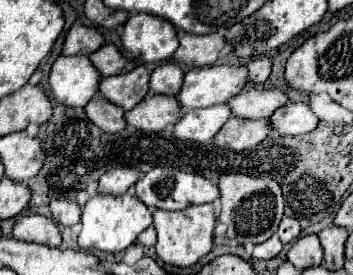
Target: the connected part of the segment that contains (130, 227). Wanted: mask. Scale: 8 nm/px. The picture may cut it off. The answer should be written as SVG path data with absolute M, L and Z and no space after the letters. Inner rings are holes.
M133 190L113 196L113 194L95 194L85 206L81 214L81 232L79 232L79 246L89 250L103 250L103 252L123 252L129 248L137 236L151 226L151 210L133 194Z

